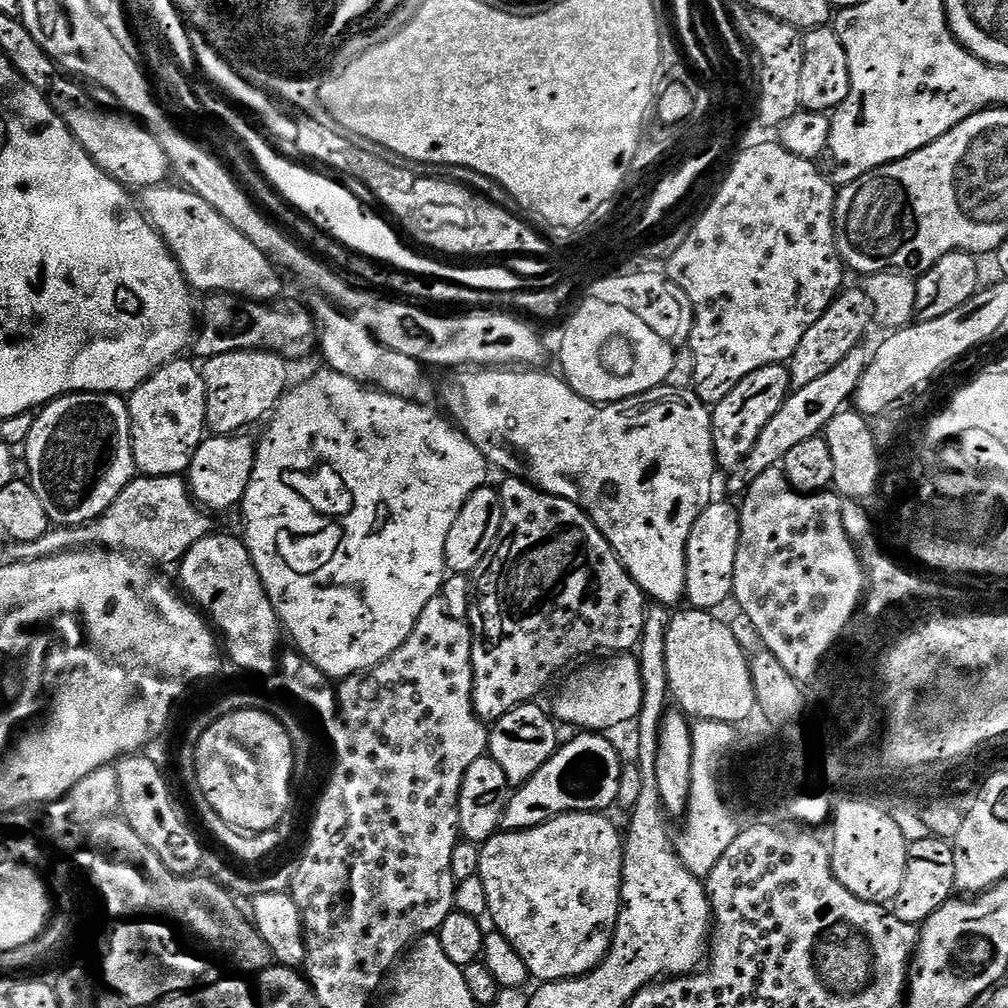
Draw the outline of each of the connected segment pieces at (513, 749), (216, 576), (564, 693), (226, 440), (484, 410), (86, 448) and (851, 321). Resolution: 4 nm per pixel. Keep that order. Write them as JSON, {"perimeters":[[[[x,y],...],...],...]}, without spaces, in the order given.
{"perimeters":[[[[539,703],[523,704],[511,708],[501,720],[491,725],[488,737],[488,752],[502,770],[506,770],[509,785],[519,786],[529,780],[545,762],[549,760],[558,747],[557,721],[553,719],[544,708],[539,708]]],[[[219,534],[202,538],[190,546],[178,565],[178,571],[179,587],[186,593],[187,599],[208,617],[222,641],[227,659],[229,656],[242,671],[253,672],[256,676],[275,673],[282,652],[282,625],[243,539],[239,535]]],[[[616,654],[605,664],[592,662],[589,668],[576,672],[560,688],[556,696],[554,716],[560,724],[572,725],[576,730],[604,734],[608,727],[637,719],[643,708],[643,680],[640,661],[632,654]]],[[[247,435],[213,436],[200,441],[192,455],[192,465],[188,467],[186,479],[196,503],[213,513],[224,512],[243,501],[246,486],[254,474],[256,444],[247,440]]],[[[476,366],[471,370],[460,370],[444,384],[444,404],[448,407],[447,415],[458,425],[464,437],[474,446],[478,446],[481,454],[487,458],[493,469],[501,468],[504,474],[520,474],[526,477],[528,483],[536,485],[544,492],[554,494],[558,498],[566,498],[574,502],[594,522],[594,526],[610,542],[630,578],[644,591],[645,597],[652,596],[657,605],[673,606],[689,591],[688,586],[688,539],[694,522],[698,522],[698,514],[713,503],[712,479],[718,473],[714,438],[712,437],[712,414],[709,405],[703,404],[696,397],[692,388],[672,389],[667,386],[651,388],[641,396],[631,396],[629,400],[619,400],[613,404],[595,404],[582,398],[568,385],[568,381],[559,375],[551,376],[540,370],[521,370],[516,366]]],[[[70,392],[44,405],[35,415],[33,429],[22,445],[22,459],[29,464],[29,481],[46,506],[49,521],[73,528],[98,519],[137,475],[127,399],[115,392]]],[[[845,287],[837,295],[834,303],[827,308],[826,314],[806,330],[805,337],[798,344],[798,349],[788,361],[788,376],[791,389],[796,391],[818,381],[823,374],[838,366],[846,354],[855,351],[860,340],[865,336],[869,326],[874,322],[873,304],[865,294],[863,287]]]]}

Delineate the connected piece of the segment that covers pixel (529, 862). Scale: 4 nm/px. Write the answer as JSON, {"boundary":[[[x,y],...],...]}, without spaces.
{"boundary":[[[566,812],[521,832],[501,831],[480,848],[478,881],[488,899],[491,927],[518,950],[529,977],[536,982],[585,976],[604,961],[620,913],[620,887],[624,865],[622,832],[599,812]]]}

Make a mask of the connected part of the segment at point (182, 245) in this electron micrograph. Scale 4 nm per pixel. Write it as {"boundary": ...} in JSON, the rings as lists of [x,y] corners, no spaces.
{"boundary":[[[170,185],[145,189],[140,202],[145,215],[167,242],[189,285],[195,291],[204,291],[204,294],[228,292],[261,302],[279,299],[282,282],[272,260],[200,195]]]}

